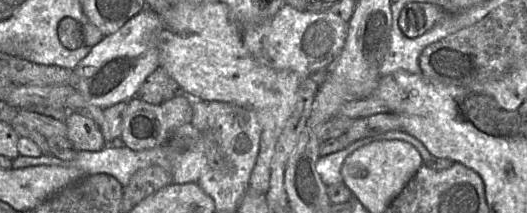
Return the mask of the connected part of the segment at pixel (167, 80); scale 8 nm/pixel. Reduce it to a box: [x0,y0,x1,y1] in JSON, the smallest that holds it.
[137,66,185,105]

